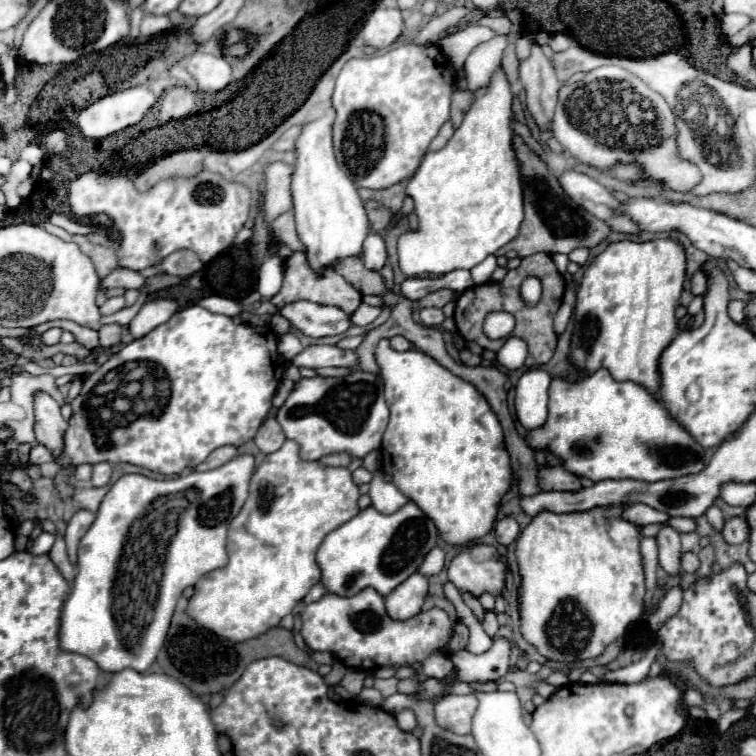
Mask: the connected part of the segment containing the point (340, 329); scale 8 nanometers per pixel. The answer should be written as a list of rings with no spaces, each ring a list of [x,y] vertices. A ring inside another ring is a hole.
[[[295,301],[285,305],[279,311],[293,327],[309,337],[325,337],[325,335],[341,335],[345,333],[351,323],[349,315],[345,315],[337,307],[317,305],[311,301]]]

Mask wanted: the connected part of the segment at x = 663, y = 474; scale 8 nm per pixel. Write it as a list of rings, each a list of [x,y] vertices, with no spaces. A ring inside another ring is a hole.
[[[599,369],[595,375],[577,383],[553,379],[549,387],[549,419],[541,429],[527,433],[527,443],[533,449],[551,451],[563,459],[565,469],[589,477],[591,481],[603,479],[677,479],[683,475],[699,473],[705,467],[705,449],[667,413],[661,401],[651,397],[641,385],[631,381],[615,381],[607,369]]]

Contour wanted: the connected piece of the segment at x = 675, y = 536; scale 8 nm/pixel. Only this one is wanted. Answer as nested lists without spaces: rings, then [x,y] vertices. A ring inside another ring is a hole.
[[[663,525],[659,529],[659,533],[655,535],[657,539],[657,545],[659,545],[659,565],[669,573],[669,575],[675,575],[675,573],[681,573],[679,569],[679,559],[681,559],[681,545],[679,545],[679,533],[669,527],[669,525]]]

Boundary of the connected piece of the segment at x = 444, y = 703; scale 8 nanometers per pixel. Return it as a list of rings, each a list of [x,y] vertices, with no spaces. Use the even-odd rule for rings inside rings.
[[[447,695],[435,705],[435,721],[457,735],[471,733],[471,719],[477,709],[475,695]]]

